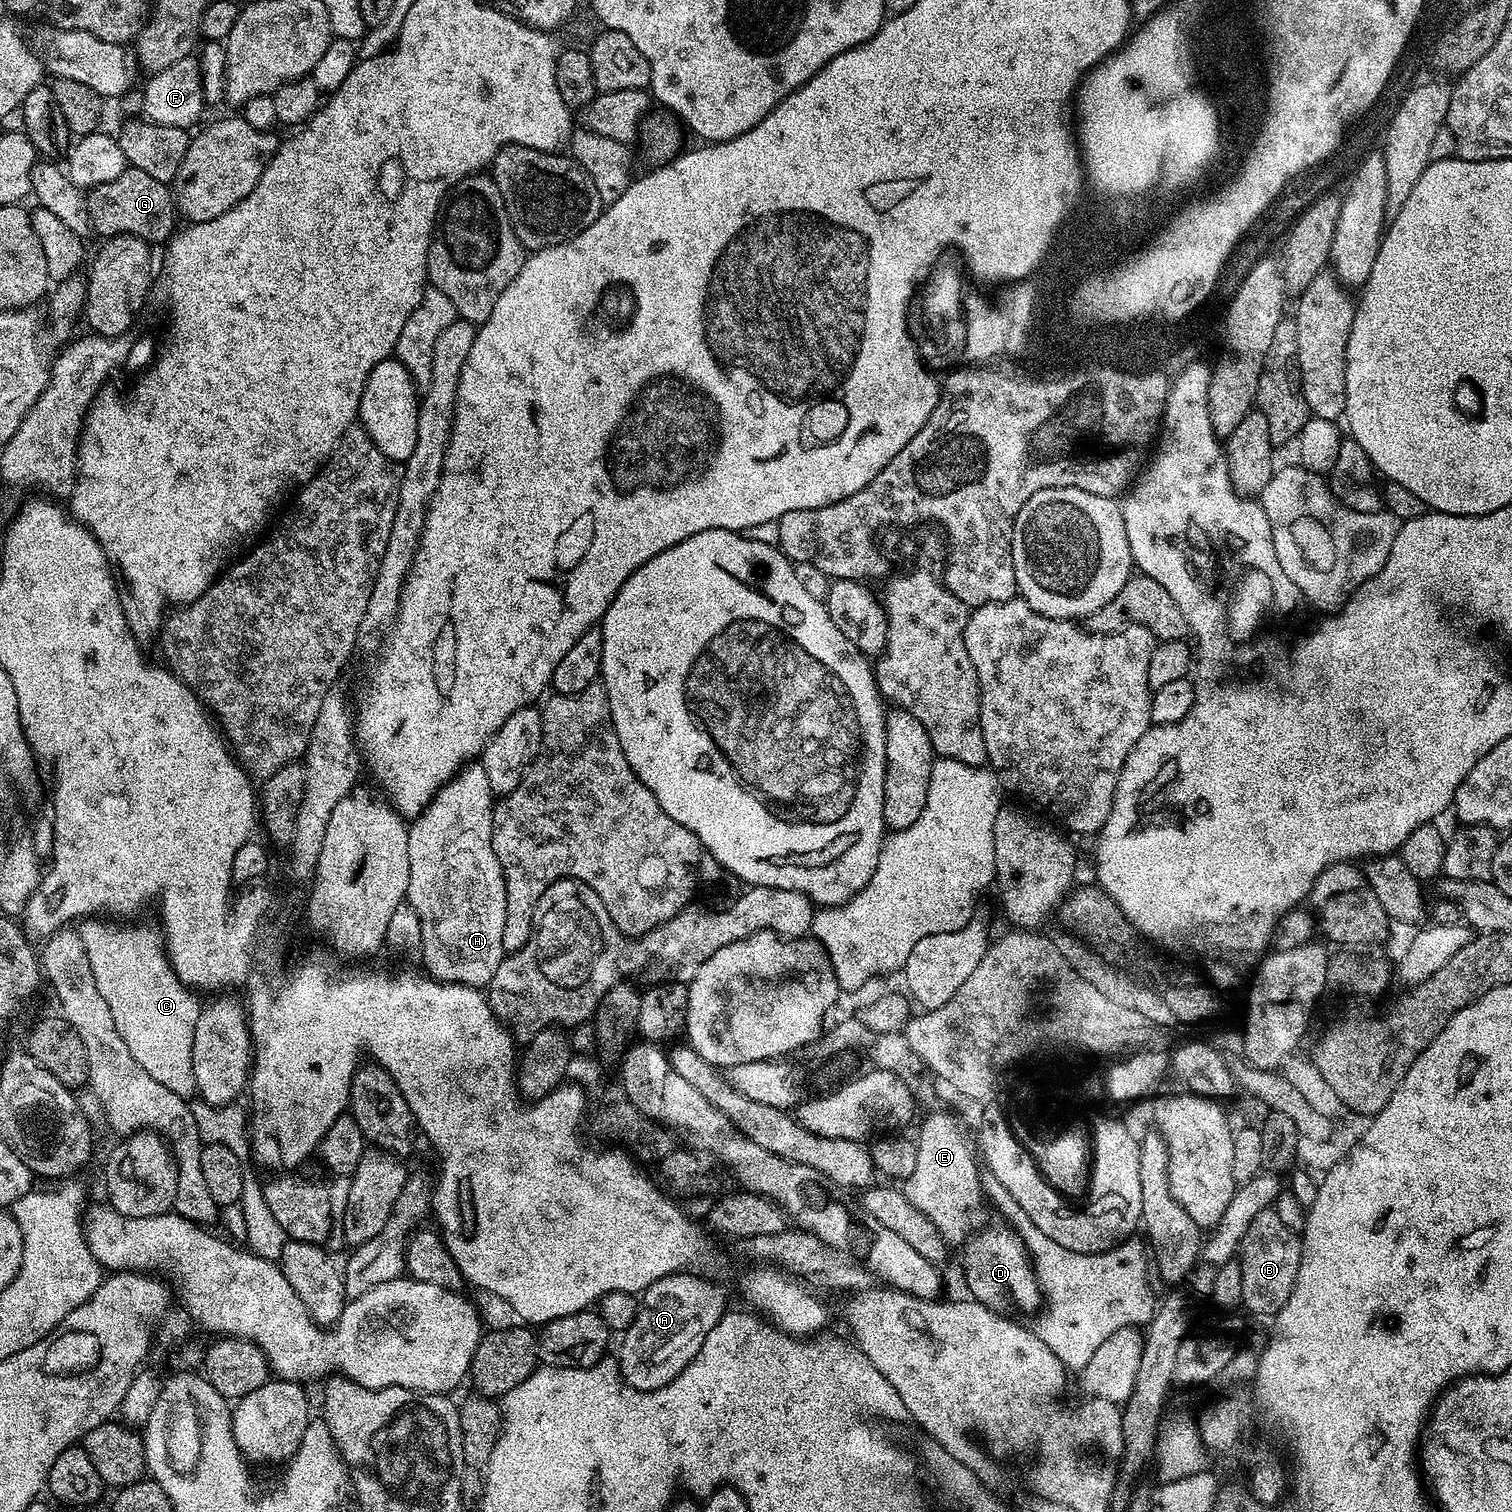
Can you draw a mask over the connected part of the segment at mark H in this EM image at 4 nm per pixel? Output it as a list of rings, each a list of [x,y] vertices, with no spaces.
[[[468,762],[445,782],[428,806],[408,824],[410,886],[406,900],[421,920],[423,967],[433,980],[444,984],[486,986],[506,955],[502,946],[506,882],[492,845],[493,807],[494,793],[490,778],[486,778],[486,770],[478,762]]]

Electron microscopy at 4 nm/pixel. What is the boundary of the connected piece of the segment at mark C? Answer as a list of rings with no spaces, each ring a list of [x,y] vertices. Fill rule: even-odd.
[[[88,918],[81,924],[84,925],[79,925],[78,931],[82,946],[86,946],[86,958],[90,958],[98,994],[106,998],[114,1026],[129,1047],[131,1057],[168,1090],[191,1097],[196,1089],[192,1041],[202,1000],[174,974],[161,933],[155,927],[119,928],[107,924],[104,918]]]

